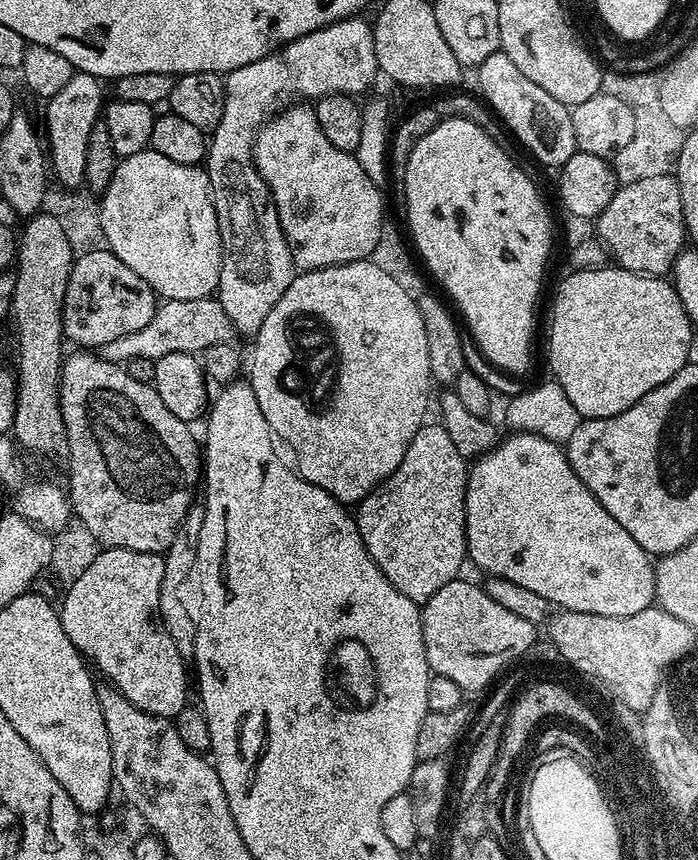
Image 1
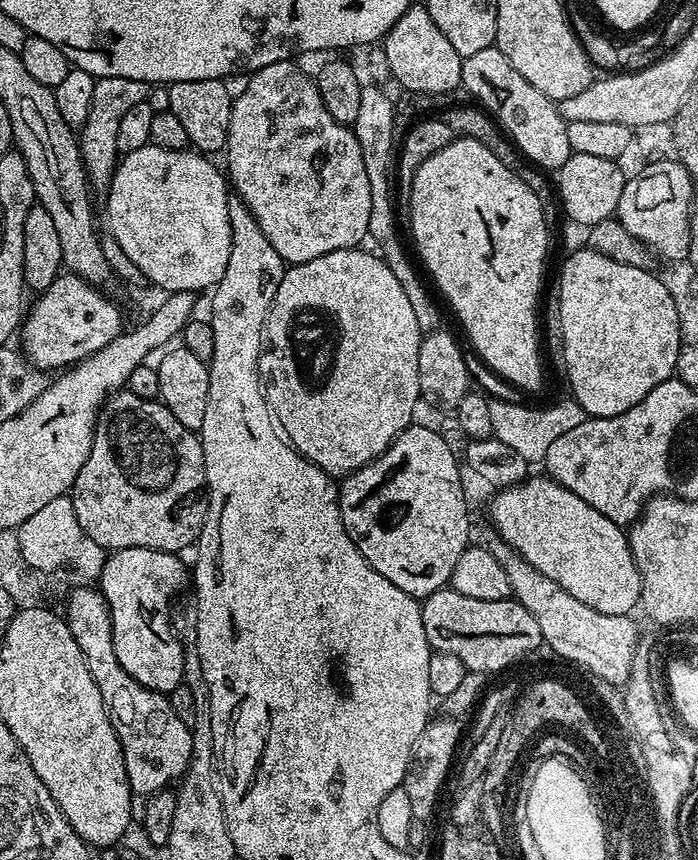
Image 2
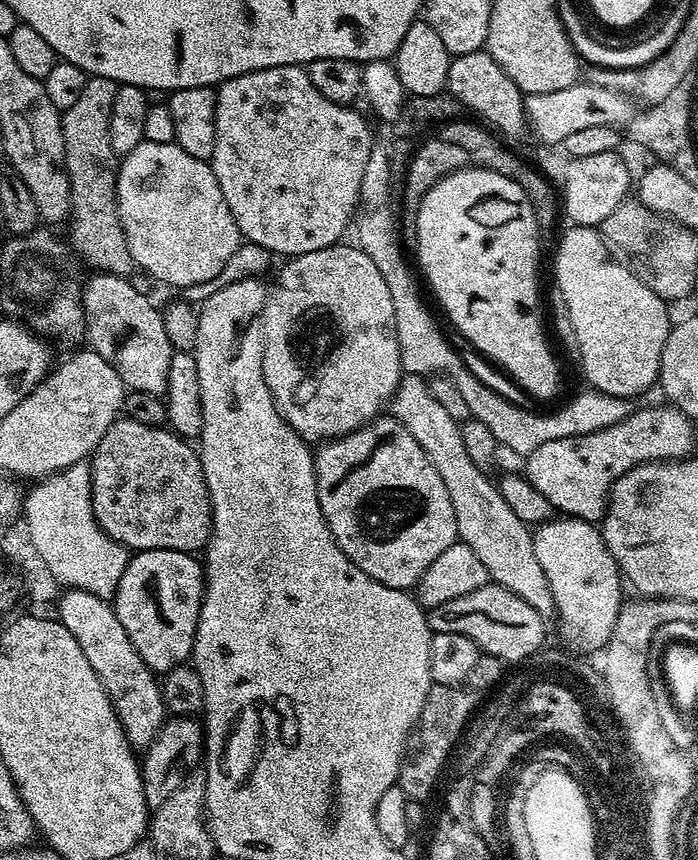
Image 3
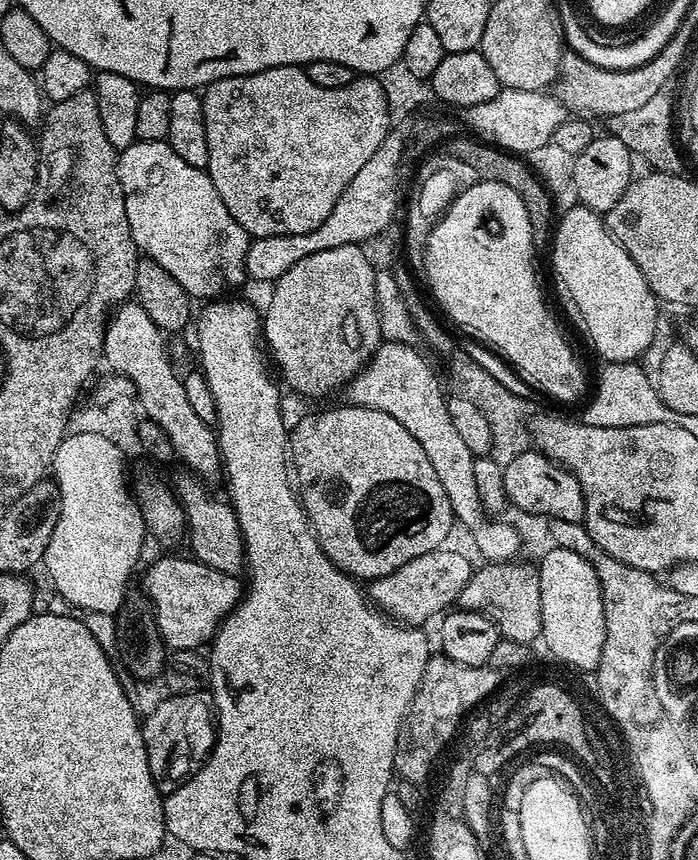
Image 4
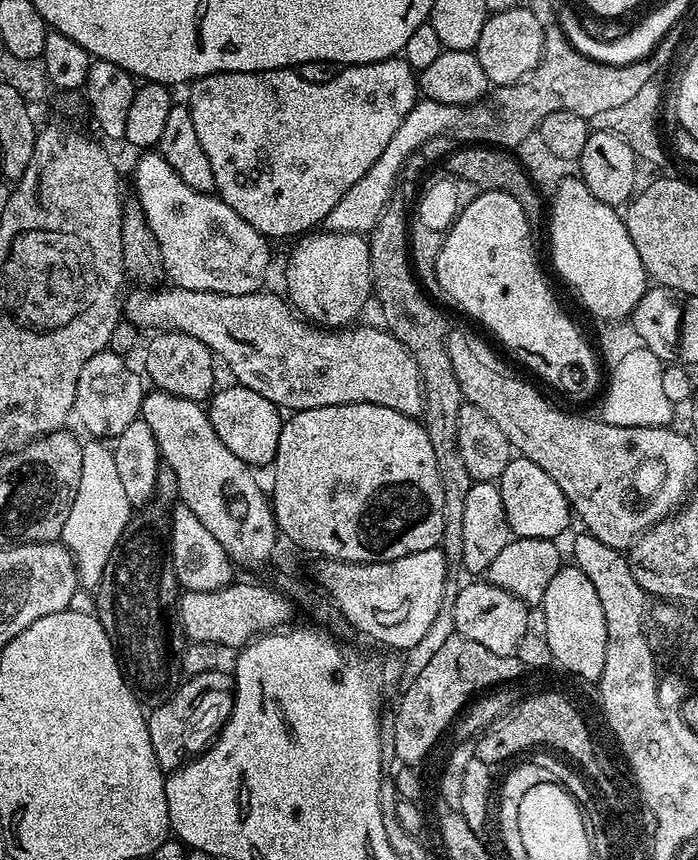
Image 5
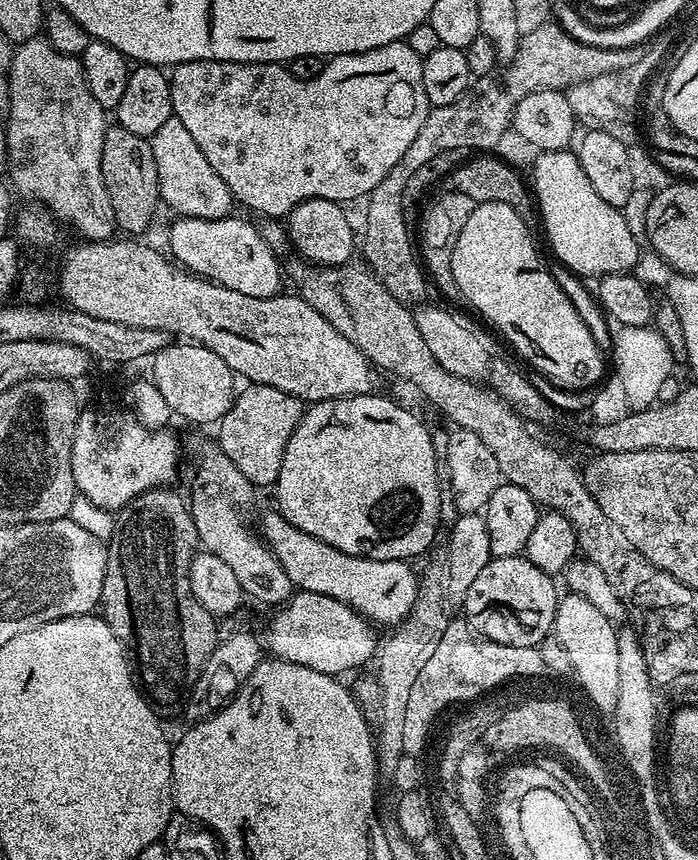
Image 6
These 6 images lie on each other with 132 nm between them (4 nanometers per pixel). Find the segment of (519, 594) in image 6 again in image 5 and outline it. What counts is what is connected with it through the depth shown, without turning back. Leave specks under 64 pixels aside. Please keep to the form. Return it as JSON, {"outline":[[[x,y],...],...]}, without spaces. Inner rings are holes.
{"outline":[[[487,582],[468,584],[464,589],[461,587],[456,593],[455,600],[451,601],[451,605],[456,632],[486,646],[486,650],[499,656],[513,655],[520,639],[530,630],[529,605],[506,589]]]}

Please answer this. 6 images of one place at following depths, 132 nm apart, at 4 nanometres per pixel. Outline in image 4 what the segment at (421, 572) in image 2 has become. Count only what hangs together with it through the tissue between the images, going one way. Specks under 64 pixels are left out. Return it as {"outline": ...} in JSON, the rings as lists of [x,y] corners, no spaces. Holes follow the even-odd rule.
{"outline":[[[343,406],[344,408],[328,408],[325,412],[316,412],[313,416],[304,416],[297,422],[296,428],[290,432],[290,464],[294,469],[294,480],[298,485],[298,495],[300,503],[304,506],[304,513],[308,515],[308,520],[312,523],[312,533],[318,538],[320,548],[334,562],[334,566],[347,572],[349,576],[360,582],[371,582],[398,570],[398,566],[406,566],[414,558],[419,558],[421,554],[430,554],[435,548],[445,547],[448,535],[454,528],[454,517],[450,498],[446,498],[446,490],[442,490],[442,482],[438,482],[438,474],[434,471],[434,466],[430,466],[430,458],[426,458],[426,450],[402,426],[402,422],[390,418],[390,414],[382,414],[382,410],[370,410],[369,408],[358,408],[355,406]]]}

